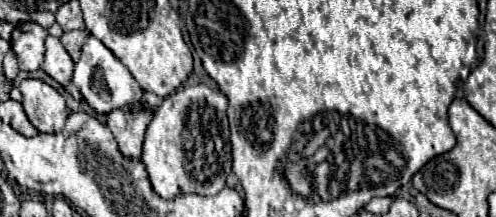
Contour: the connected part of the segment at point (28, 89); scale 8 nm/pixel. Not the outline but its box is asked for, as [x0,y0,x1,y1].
[19,79,69,133]

